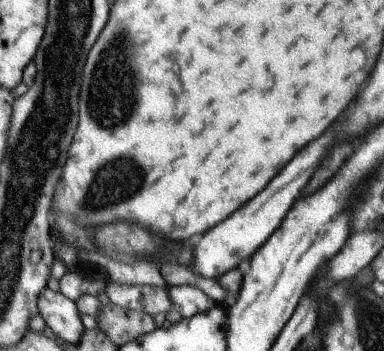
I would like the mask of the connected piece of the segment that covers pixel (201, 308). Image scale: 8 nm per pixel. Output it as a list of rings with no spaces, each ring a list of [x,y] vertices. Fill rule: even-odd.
[[[169,285],[166,288],[171,303],[183,318],[202,314],[214,304],[211,297],[195,285]]]

